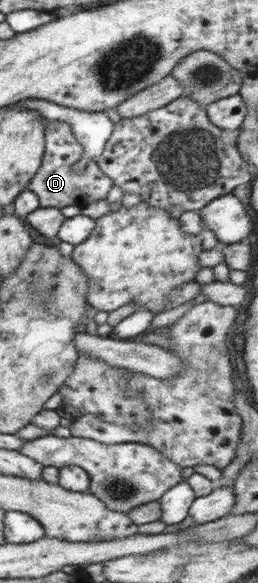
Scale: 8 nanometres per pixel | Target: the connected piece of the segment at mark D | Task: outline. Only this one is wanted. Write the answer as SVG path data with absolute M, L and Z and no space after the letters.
M51 120L51 123L45 126L45 138L46 145L41 166L27 187L39 197L41 207L61 210L68 205L77 205L83 208L92 201L106 198L108 191L112 189L113 180L102 173L96 161L89 161L83 171L72 170L83 157L83 147L75 138L69 123Z

